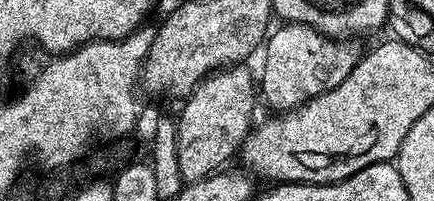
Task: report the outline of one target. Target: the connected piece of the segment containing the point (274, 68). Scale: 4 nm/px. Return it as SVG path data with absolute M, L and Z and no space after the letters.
M285 22L280 26L268 33L263 45L265 65L261 76L259 72L260 95L273 110L297 108L327 90L335 90L363 55L363 48L352 44L352 39L325 36L306 24Z

